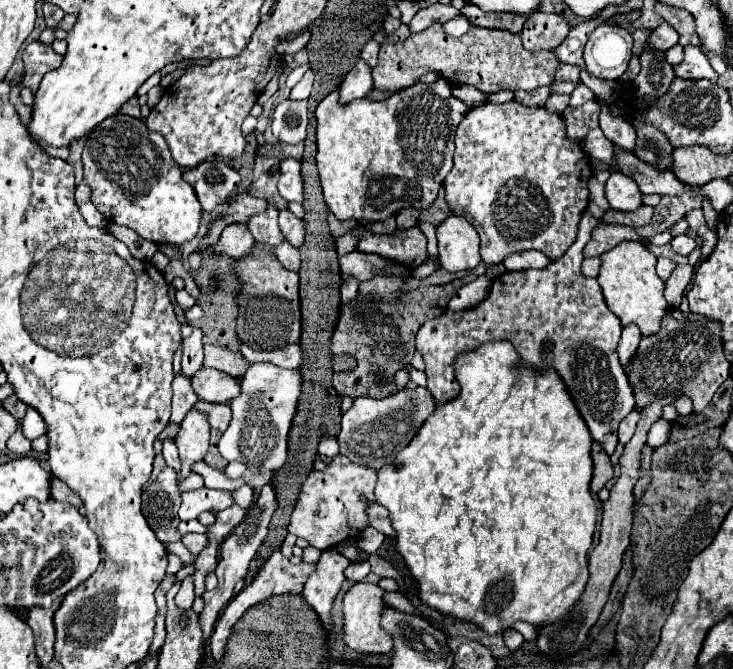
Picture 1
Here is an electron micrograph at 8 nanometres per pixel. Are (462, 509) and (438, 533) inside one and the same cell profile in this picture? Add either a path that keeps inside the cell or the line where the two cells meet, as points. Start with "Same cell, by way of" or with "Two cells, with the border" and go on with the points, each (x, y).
Same cell, by way of (448, 518)

